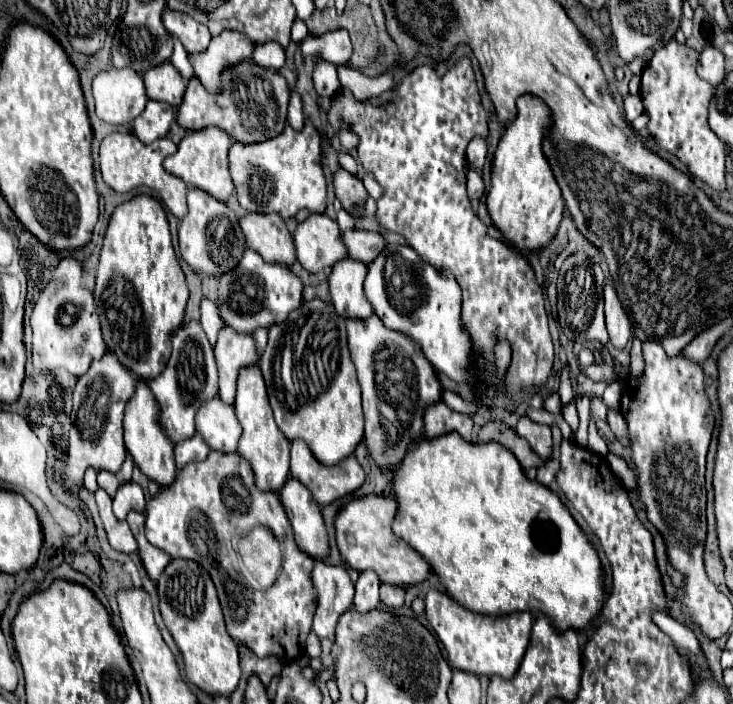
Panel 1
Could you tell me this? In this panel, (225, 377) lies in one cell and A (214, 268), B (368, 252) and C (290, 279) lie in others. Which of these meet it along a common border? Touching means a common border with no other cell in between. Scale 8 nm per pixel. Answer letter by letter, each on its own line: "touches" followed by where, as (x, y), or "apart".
A: apart
B: apart
C: touches (237, 330)

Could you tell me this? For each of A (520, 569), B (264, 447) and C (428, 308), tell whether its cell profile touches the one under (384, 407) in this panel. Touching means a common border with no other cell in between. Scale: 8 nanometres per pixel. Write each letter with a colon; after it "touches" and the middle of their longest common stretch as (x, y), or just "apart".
A: touches (406, 452)
B: apart
C: touches (410, 337)

